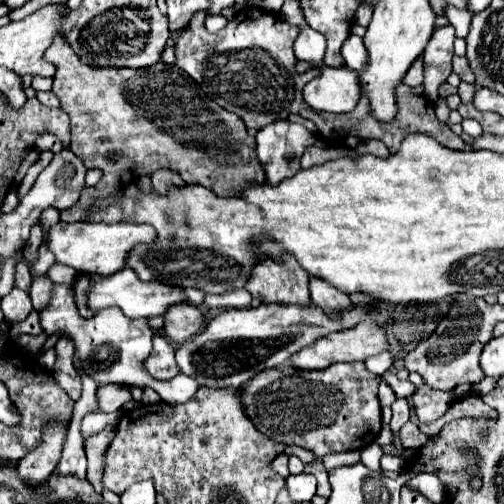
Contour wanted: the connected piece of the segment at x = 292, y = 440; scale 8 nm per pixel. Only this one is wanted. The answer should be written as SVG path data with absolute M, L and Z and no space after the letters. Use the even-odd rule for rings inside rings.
M350 362L350 364L332 364L324 370L298 370L294 366L270 368L256 374L250 384L244 388L244 406L250 420L256 428L266 434L274 442L296 444L316 454L316 462L306 466L306 472L314 474L318 480L318 496L330 496L330 482L328 472L322 466L322 458L330 452L344 452L344 450L362 450L364 446L372 444L380 432L380 402L378 402L378 384L380 376L366 370L364 362Z

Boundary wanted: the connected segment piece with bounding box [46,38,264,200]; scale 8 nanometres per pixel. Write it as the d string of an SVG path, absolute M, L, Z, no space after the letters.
M56 38L54 44L46 50L46 58L50 62L54 62L58 66L56 70L56 76L54 76L54 88L52 92L60 98L62 102L62 110L70 116L70 130L72 130L72 140L70 140L70 150L84 162L86 168L100 168L102 170L102 184L98 182L90 194L92 194L92 200L96 198L104 198L104 196L110 196L112 192L116 190L122 190L126 184L130 182L136 182L140 176L152 176L156 170L160 168L170 168L170 170L176 170L182 180L186 184L200 184L200 186L206 186L210 188L212 192L216 192L216 196L236 196L240 194L244 188L248 186L254 186L254 184L264 184L264 170L256 158L256 140L246 132L246 126L242 122L242 118L238 114L232 114L232 112L226 112L224 108L220 108L216 102L212 102L208 96L204 96L202 88L178 66L170 66L170 64L154 64L150 68L140 68L140 70L128 70L128 68L92 68L92 66L86 66L80 62L80 58L72 52L72 48L68 46L68 42L64 38Z

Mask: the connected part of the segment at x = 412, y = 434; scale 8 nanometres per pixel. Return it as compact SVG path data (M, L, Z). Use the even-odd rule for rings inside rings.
M406 422L400 430L400 440L404 444L404 448L420 448L424 446L424 442L428 442L428 436L424 432L420 432L420 428L414 422Z

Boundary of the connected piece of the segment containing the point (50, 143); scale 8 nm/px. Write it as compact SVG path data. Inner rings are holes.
M41 134L38 136L35 147L38 150L52 150L52 152L60 152L62 150L62 142L53 134Z

